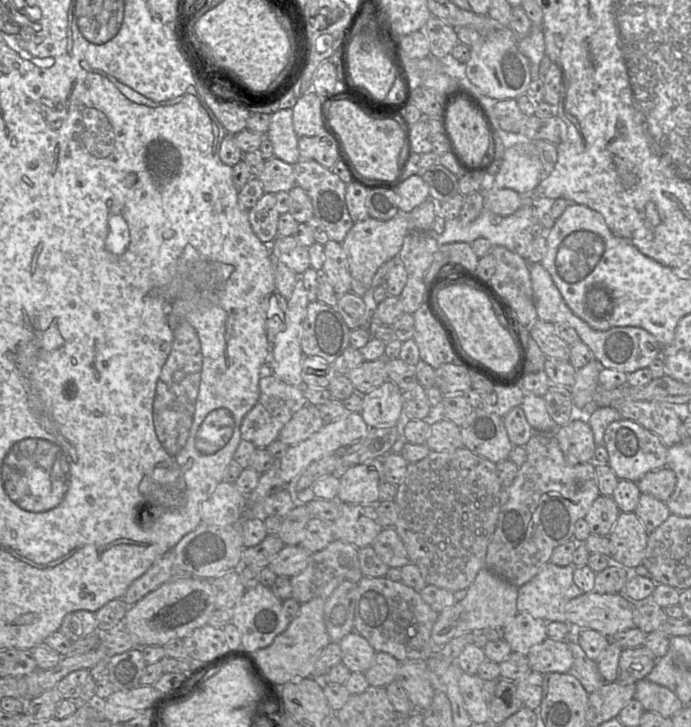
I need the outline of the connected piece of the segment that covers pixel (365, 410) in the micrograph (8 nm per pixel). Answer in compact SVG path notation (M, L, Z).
M387 380L365 393L361 416L370 428L402 423L403 391L395 383Z

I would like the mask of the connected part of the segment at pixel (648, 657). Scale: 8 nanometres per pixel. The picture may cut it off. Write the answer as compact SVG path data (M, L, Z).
M645 647L623 649L618 663L617 681L621 684L635 684L653 669L656 659Z

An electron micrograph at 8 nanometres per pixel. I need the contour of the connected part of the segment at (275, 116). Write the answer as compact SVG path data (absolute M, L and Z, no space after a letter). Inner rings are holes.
M282 109L273 113L266 134L272 143L274 156L291 165L300 161L298 136L293 128L292 116L292 109Z

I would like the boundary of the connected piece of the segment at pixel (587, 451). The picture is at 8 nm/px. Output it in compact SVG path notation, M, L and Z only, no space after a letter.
M571 420L558 427L554 434L568 464L576 465L592 460L597 445L588 422Z

